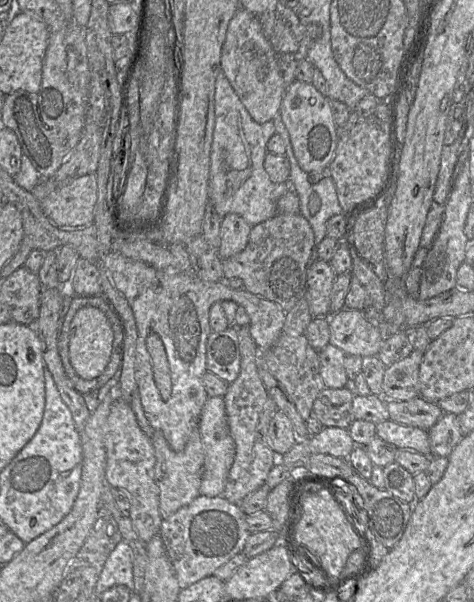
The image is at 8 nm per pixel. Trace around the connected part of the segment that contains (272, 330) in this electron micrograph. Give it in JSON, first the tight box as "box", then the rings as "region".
{"box":[102,252,286,452],"region":[[[109,252],[102,259],[111,274],[112,281],[130,305],[138,331],[136,343],[135,381],[146,418],[154,430],[160,430],[171,449],[181,452],[185,448],[193,427],[198,427],[200,413],[208,395],[203,385],[206,367],[206,342],[212,332],[209,311],[215,302],[232,300],[243,306],[249,315],[249,331],[261,351],[268,351],[283,332],[286,319],[284,311],[275,302],[255,295],[246,289],[233,289],[228,280],[218,282],[203,281],[195,273],[165,273],[120,252]]]}

